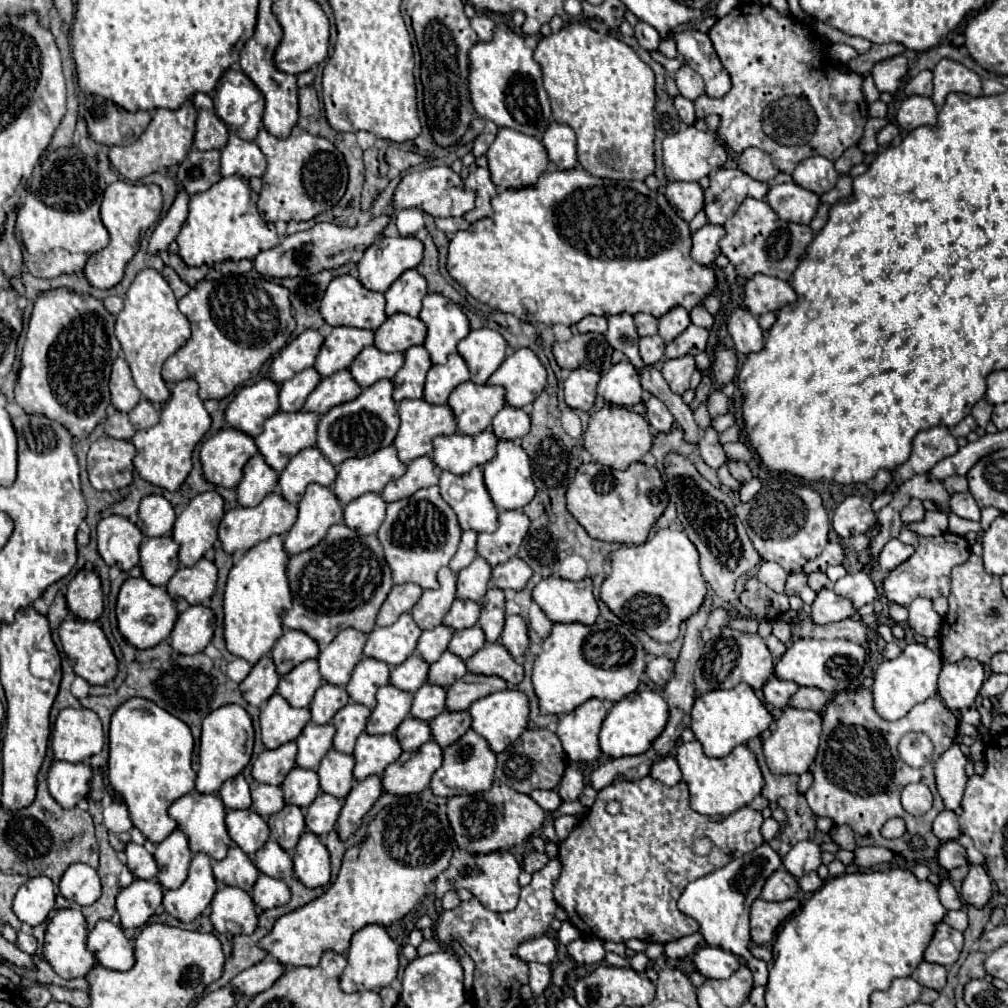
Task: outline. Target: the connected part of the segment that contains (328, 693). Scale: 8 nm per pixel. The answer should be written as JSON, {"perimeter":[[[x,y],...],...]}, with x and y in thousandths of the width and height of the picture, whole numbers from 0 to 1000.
{"perimeter":[[[321,677],[313,688],[312,688],[312,694],[308,698],[308,706],[310,706],[310,716],[313,718],[325,718],[331,708],[343,700],[347,694],[345,687],[339,683],[339,681],[331,681],[331,679],[325,679]]]}

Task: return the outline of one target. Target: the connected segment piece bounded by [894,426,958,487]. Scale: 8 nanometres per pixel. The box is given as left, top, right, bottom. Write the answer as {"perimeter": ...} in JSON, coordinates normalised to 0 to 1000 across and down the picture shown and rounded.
{"perimeter":[[[925,423],[915,427],[905,437],[903,454],[887,466],[887,477],[890,483],[911,468],[925,466],[935,454],[944,452],[950,446],[948,435],[940,429],[938,423]]]}

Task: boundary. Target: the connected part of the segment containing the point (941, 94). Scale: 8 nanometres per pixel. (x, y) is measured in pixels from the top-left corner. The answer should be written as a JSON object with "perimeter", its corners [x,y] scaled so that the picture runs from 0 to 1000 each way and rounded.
{"perimeter":[[[937,58],[927,67],[927,93],[925,93],[927,103],[935,105],[942,91],[956,91],[962,95],[972,95],[974,79],[968,71],[964,71],[956,63]]]}

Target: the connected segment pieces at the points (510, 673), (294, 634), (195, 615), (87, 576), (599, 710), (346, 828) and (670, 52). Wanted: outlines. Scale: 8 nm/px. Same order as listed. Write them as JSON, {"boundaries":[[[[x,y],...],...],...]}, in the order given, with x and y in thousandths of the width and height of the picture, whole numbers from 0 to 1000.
{"boundaries":[[[[484,637],[480,643],[476,643],[462,655],[462,663],[482,671],[498,671],[504,679],[516,679],[520,673],[518,659],[514,659],[496,637]]],[[[284,625],[276,637],[270,643],[270,653],[274,657],[276,669],[282,671],[292,661],[296,661],[302,655],[315,651],[315,639],[312,633],[308,633],[304,627],[298,625]]],[[[187,601],[187,605],[177,611],[177,617],[169,629],[169,641],[181,649],[200,647],[208,639],[212,623],[214,613],[206,601]]],[[[79,565],[67,579],[65,597],[69,607],[73,607],[77,613],[89,617],[97,615],[103,597],[97,569],[93,565]]],[[[585,692],[554,714],[552,728],[565,756],[587,758],[595,752],[597,744],[593,738],[593,724],[601,708],[601,698],[593,692]]],[[[365,770],[351,778],[351,782],[341,794],[341,800],[335,812],[335,825],[339,833],[347,831],[355,823],[355,819],[359,817],[359,812],[369,802],[369,798],[379,790],[379,786],[381,782],[379,782],[377,770]]],[[[665,30],[663,36],[655,42],[655,48],[653,48],[653,50],[655,50],[659,56],[663,56],[663,58],[671,58],[673,52],[671,52],[671,42],[669,42],[669,32],[667,32],[667,30]]]]}

